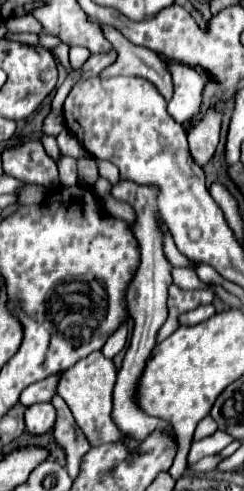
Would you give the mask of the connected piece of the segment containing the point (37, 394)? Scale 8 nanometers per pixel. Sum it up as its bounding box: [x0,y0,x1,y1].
[21,375,61,407]

